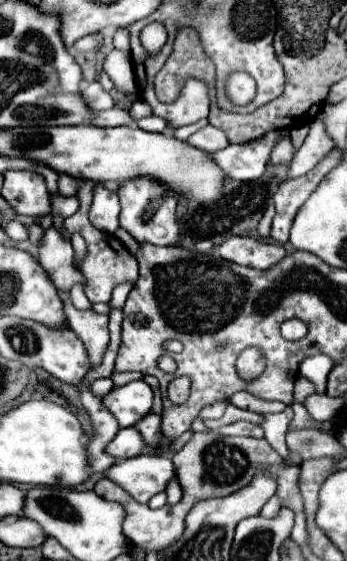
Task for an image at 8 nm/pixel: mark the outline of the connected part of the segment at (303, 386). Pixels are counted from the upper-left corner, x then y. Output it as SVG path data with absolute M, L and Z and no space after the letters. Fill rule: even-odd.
M299 375L297 381L295 381L295 401L303 405L303 401L305 401L309 395L313 395L313 391L315 391L315 389L313 389L313 383Z

